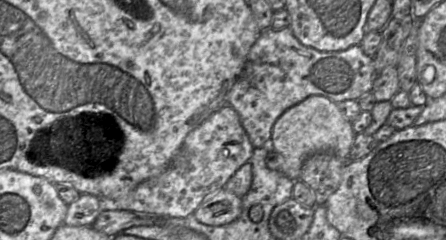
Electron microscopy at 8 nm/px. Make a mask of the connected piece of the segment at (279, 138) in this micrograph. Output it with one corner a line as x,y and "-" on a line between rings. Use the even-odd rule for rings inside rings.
312,95
276,120
268,147
281,155
281,172
294,181
299,180
304,162
316,153
329,152
348,161
355,135
352,123
343,117
336,103
324,96

